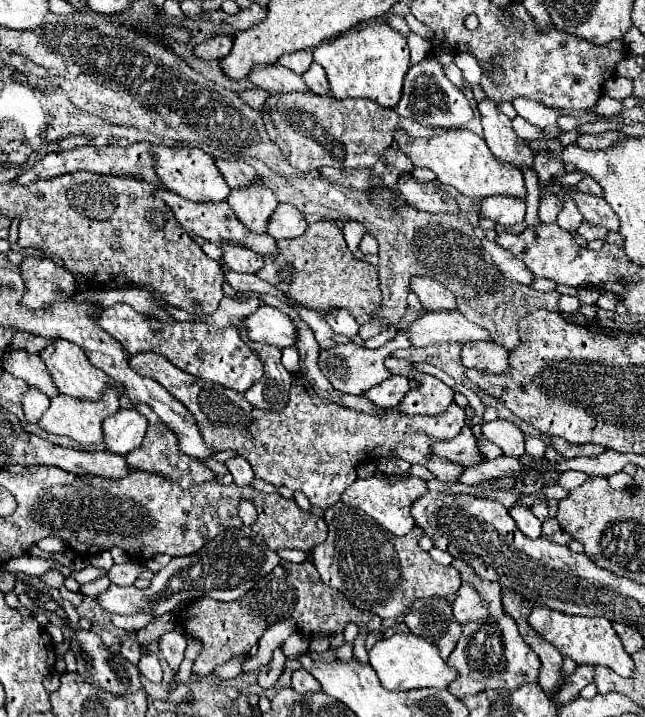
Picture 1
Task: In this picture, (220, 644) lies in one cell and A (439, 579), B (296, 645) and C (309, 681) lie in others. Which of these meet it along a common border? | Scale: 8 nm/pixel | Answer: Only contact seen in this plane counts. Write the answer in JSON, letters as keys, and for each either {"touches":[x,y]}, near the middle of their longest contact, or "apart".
{"A":{"touches":[344,594]},"B":{"touches":[302,635]},"C":"apart"}

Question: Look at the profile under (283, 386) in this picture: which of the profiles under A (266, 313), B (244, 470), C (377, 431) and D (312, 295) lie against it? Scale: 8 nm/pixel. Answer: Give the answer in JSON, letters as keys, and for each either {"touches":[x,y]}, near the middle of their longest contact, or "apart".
{"A":{"touches":[267,344]},"B":"apart","C":{"touches":[271,410]},"D":"apart"}

